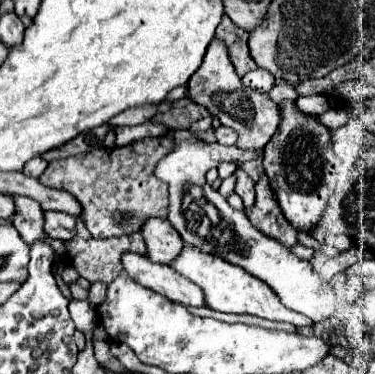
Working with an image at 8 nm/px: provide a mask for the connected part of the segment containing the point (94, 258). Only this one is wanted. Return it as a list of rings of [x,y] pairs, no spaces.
[[[78,218],[76,222],[76,234],[72,240],[64,242],[66,248],[66,258],[72,262],[74,270],[86,278],[88,282],[104,282],[110,284],[120,272],[122,272],[122,264],[120,264],[120,256],[124,252],[138,252],[144,254],[144,242],[140,234],[124,234],[124,236],[114,236],[114,238],[92,238],[90,232],[86,230],[86,224],[82,218]]]

